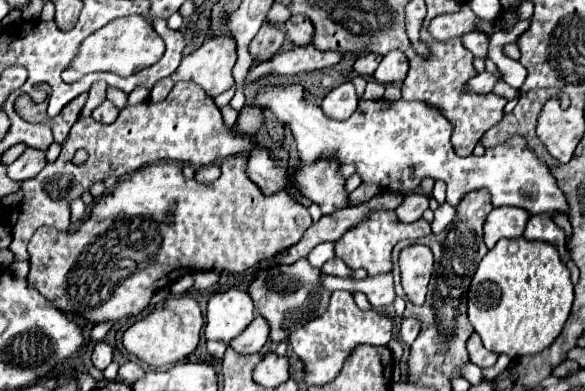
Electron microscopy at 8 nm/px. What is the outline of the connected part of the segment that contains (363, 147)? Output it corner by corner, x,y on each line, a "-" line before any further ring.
301,85
265,87
257,101
269,107
279,121
289,123
303,163
313,163
321,153
337,153
341,163
355,163
363,183
375,183
389,191
413,191
423,177
443,179
447,183
449,205
457,205
461,195
475,189
489,189
493,207
521,207
531,215
569,215
563,191
557,187
549,167
527,147
521,135
491,147
485,155
459,157
451,147
451,127
441,111
417,101
359,101
357,111
347,121
329,119
321,107
303,99

